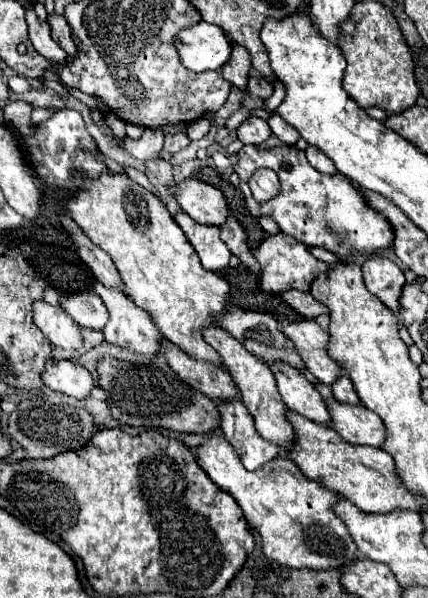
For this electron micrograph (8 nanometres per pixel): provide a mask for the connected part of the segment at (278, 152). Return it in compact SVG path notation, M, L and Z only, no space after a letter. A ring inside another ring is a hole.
M245 145L239 151L239 161L233 169L241 177L241 191L245 195L251 215L271 217L283 233L291 235L307 247L325 247L327 251L335 253L341 261L349 261L349 251L355 251L357 257L367 259L375 253L393 247L395 231L391 229L391 223L383 219L383 215L375 209L369 209L365 195L355 187L355 183L343 173L319 173L307 163L305 151L297 147L283 145L263 149L257 145ZM261 167L273 169L281 179L281 193L265 205L259 205L249 189L251 175Z

